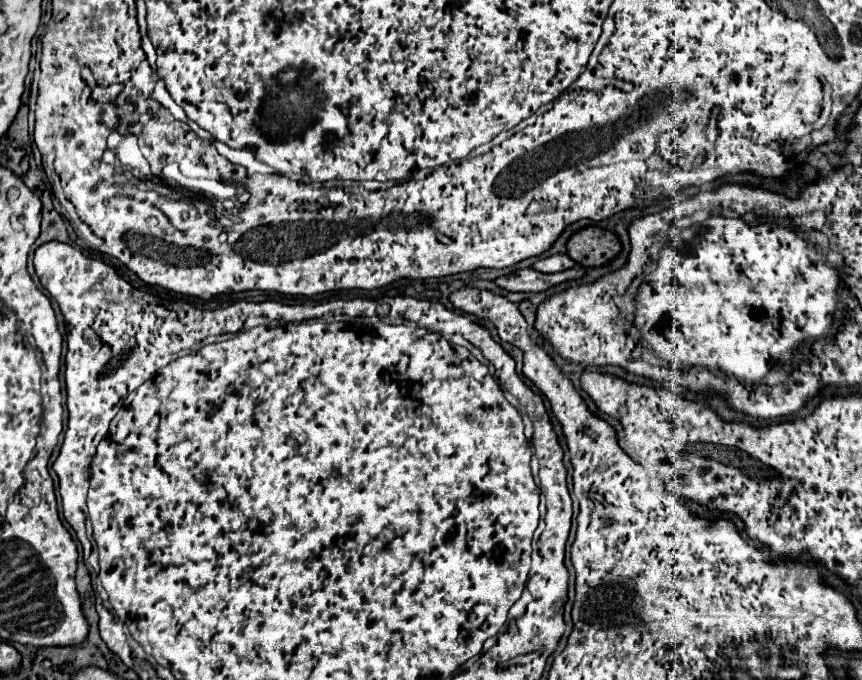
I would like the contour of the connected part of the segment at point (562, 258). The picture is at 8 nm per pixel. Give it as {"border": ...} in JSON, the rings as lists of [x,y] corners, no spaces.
{"border":[[[555,254],[555,256],[547,256],[547,258],[537,260],[533,268],[539,272],[545,272],[545,274],[553,274],[553,272],[569,270],[573,266],[575,266],[575,262],[567,254]]]}

